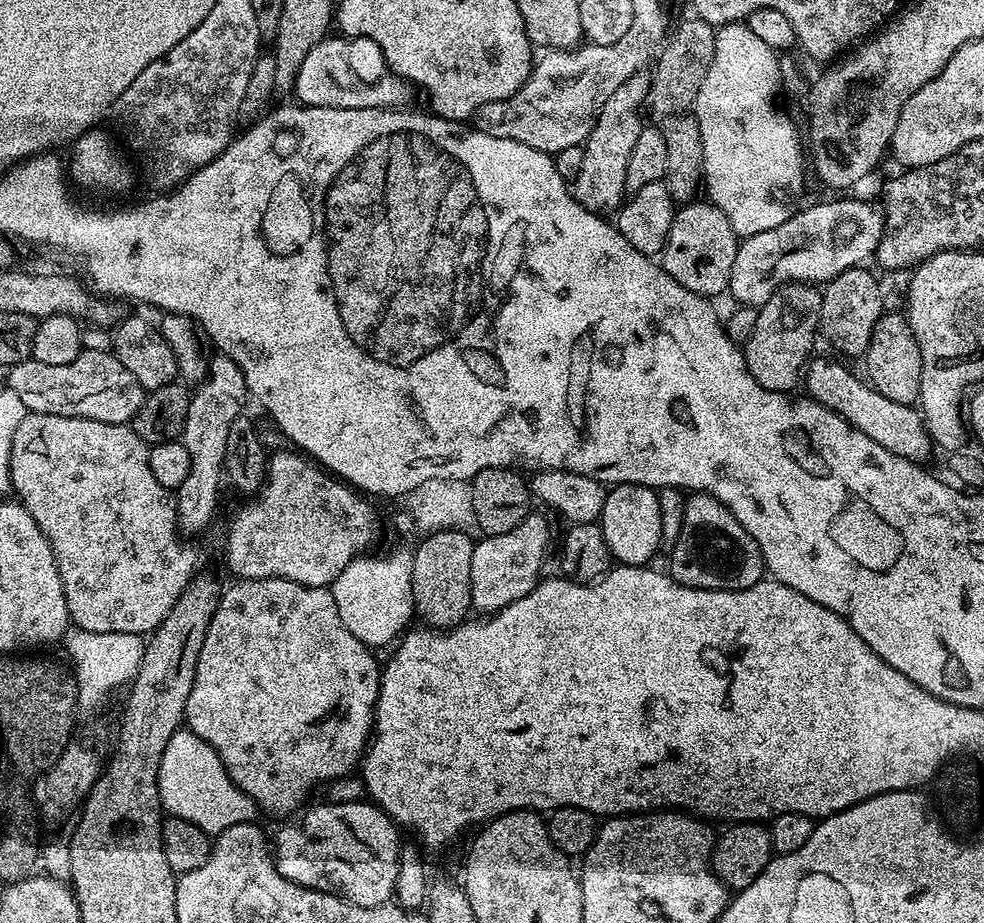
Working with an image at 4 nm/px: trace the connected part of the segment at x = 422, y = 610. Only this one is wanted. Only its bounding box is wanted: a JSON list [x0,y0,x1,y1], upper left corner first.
[412,529,473,629]

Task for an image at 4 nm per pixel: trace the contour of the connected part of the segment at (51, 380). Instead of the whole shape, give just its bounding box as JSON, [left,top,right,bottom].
[7,350,146,424]

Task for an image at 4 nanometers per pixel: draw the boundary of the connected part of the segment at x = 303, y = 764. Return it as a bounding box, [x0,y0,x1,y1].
[184,576,381,816]

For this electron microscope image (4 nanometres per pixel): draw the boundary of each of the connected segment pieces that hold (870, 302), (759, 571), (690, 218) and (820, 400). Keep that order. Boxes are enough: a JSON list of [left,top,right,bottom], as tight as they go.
[[819,265,883,358],[671,504,766,592],[662,202,738,298],[802,356,930,462]]

